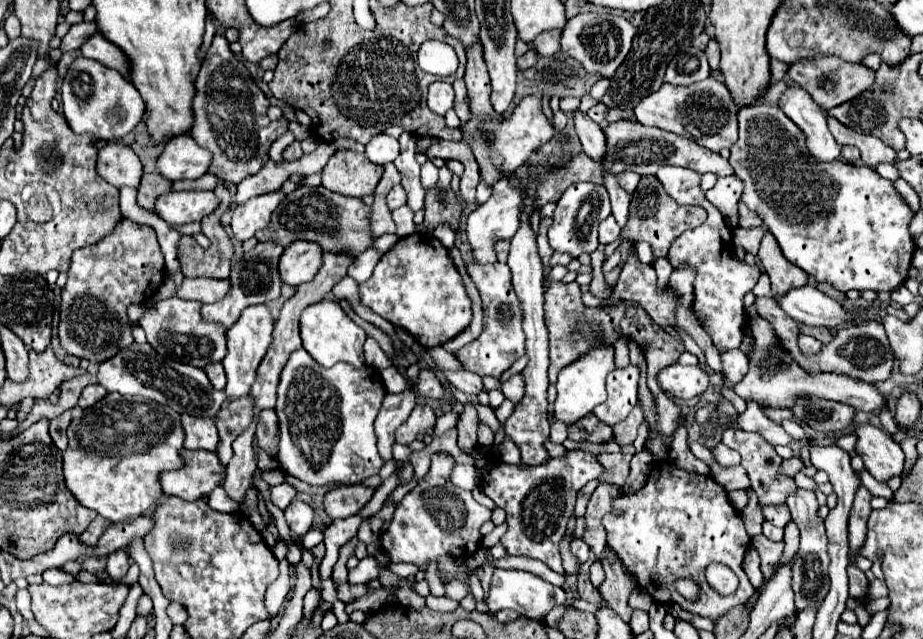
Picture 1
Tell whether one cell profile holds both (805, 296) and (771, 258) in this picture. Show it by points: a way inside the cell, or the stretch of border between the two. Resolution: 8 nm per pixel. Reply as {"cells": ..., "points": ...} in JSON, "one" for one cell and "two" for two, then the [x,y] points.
{"cells":"two","points":[[763,272],[766,272],[766,275],[770,278],[772,293],[776,297],[785,295],[792,289],[804,287],[804,285],[808,284]]}

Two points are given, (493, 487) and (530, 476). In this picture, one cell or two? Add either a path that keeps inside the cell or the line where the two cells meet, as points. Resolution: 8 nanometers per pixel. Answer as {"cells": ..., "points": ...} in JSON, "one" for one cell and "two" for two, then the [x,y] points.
{"cells":"one","points":[[511,481]]}

